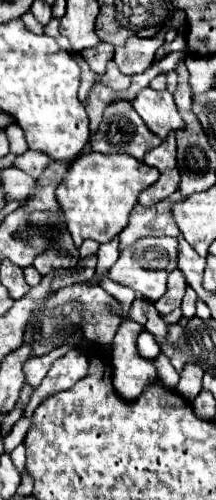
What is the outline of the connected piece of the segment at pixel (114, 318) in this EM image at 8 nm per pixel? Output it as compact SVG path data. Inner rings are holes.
M79 282L73 286L61 288L59 292L55 292L55 296L51 296L51 300L47 300L47 304L43 304L43 310L39 308L39 312L33 312L25 330L25 344L35 344L35 356L43 356L51 352L75 332L81 332L85 338L95 340L99 344L109 344L113 342L117 328L123 320L135 320L139 324L145 324L147 320L145 314L149 306L151 306L151 300L135 298L135 302L131 304L131 310L123 312L123 306L111 294L107 294L101 286Z

